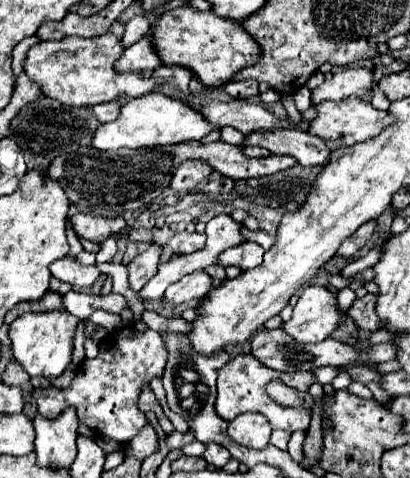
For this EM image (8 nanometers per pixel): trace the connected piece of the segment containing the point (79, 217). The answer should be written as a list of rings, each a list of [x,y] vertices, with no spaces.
[[[75,213],[75,215],[71,217],[71,225],[73,225],[73,229],[75,229],[81,237],[85,237],[85,239],[89,239],[89,241],[93,241],[93,243],[101,243],[101,241],[105,241],[111,233],[121,231],[121,229],[127,225],[127,221],[125,221],[123,217],[103,219],[103,217],[93,217],[93,215],[85,215],[85,213]]]

